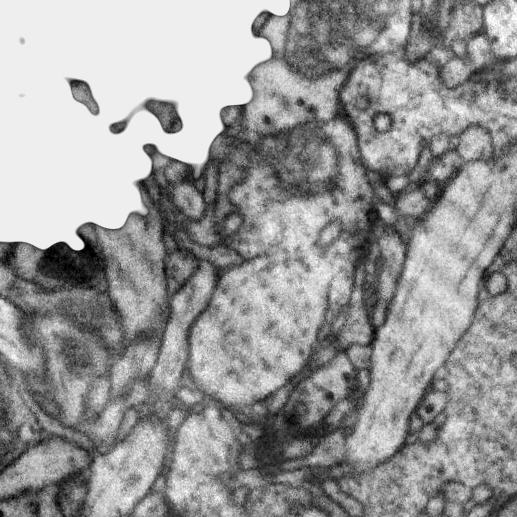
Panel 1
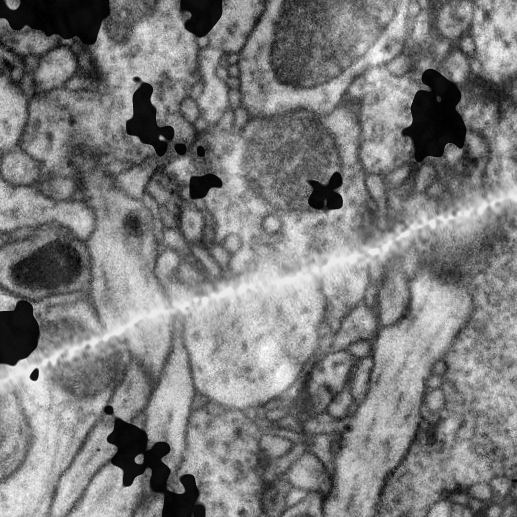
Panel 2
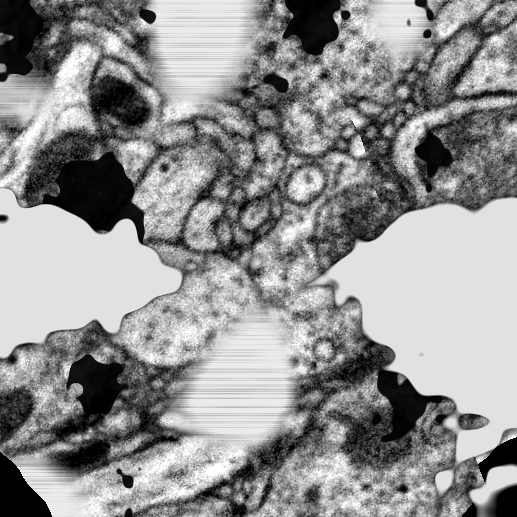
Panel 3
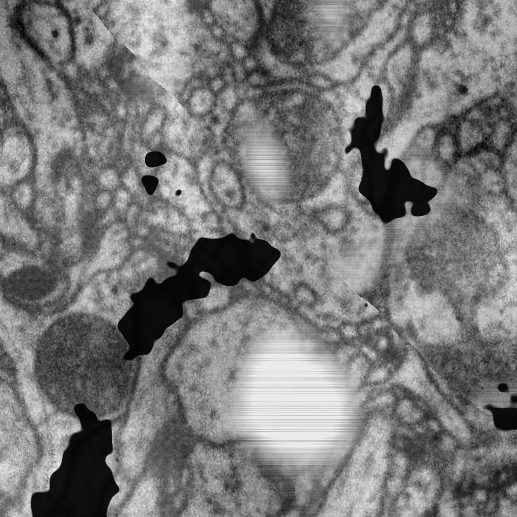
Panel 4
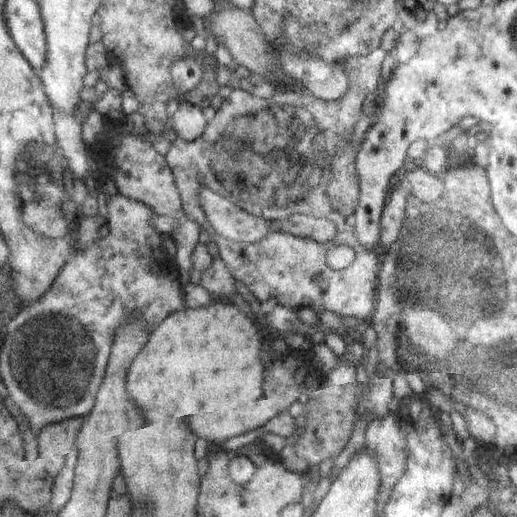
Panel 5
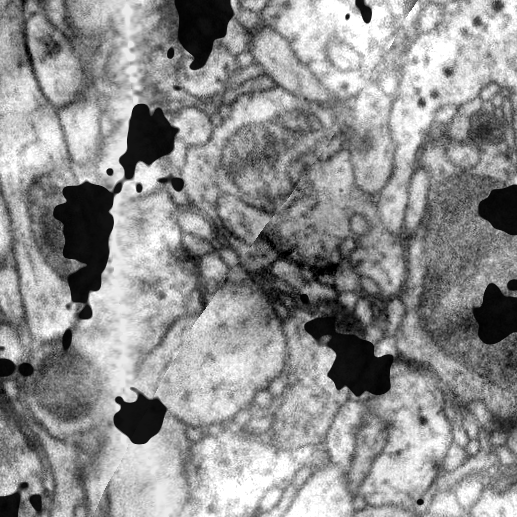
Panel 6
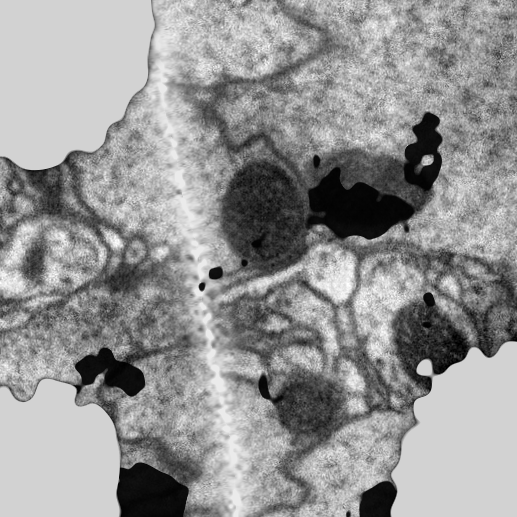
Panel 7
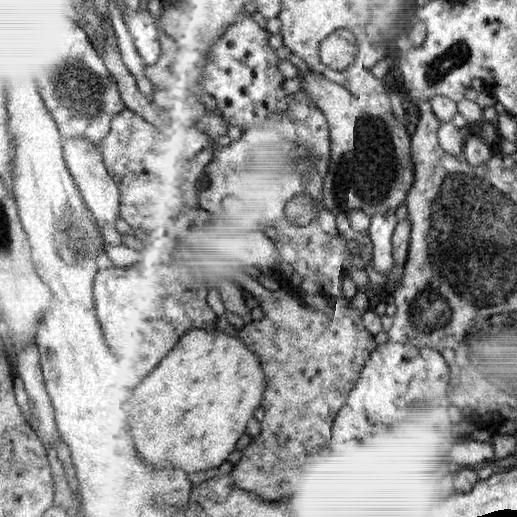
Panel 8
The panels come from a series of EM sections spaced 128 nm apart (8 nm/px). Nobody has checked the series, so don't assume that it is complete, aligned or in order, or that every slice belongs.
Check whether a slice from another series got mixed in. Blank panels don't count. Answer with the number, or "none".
7

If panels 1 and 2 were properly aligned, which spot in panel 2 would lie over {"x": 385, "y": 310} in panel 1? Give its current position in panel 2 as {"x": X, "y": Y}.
{"x": 393, "y": 307}

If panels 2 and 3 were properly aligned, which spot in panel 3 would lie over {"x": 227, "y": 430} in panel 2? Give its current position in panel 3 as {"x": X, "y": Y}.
{"x": 101, "y": 346}

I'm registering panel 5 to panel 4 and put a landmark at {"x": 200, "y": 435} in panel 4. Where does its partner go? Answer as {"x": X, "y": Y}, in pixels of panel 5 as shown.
{"x": 209, "y": 421}

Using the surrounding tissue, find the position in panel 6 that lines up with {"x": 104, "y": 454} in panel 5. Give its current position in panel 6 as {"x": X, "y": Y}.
{"x": 77, "y": 486}

